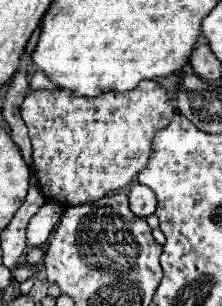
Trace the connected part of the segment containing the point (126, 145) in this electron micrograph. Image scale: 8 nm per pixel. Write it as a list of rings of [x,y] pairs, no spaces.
[[[141,81],[135,89],[125,93],[101,93],[97,97],[81,97],[67,89],[29,89],[21,103],[21,117],[29,129],[33,143],[33,165],[37,169],[39,189],[45,199],[57,199],[65,207],[83,205],[101,199],[109,191],[129,187],[139,169],[147,165],[151,151],[151,137],[169,125],[173,117],[173,103],[165,89],[155,81]]]

